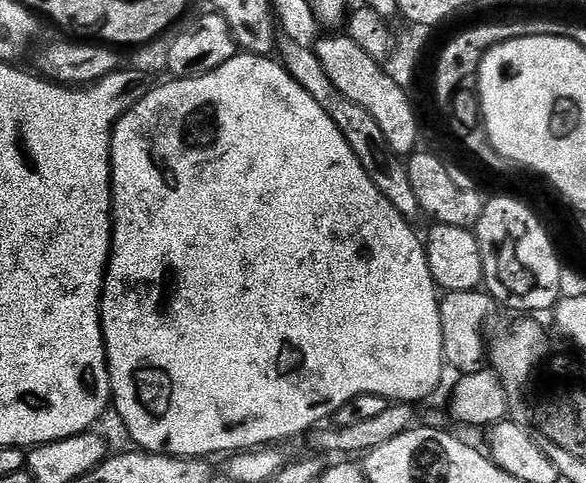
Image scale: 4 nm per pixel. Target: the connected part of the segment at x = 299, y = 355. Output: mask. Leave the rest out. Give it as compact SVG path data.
M238 52L234 58L227 60L215 72L207 72L198 78L179 78L168 80L162 86L150 89L142 98L137 99L134 106L125 111L124 116L113 125L113 139L109 163L113 169L113 246L109 249L109 266L105 269L105 286L101 289L101 331L105 337L105 360L109 363L109 388L111 391L112 409L117 409L125 430L138 442L142 451L151 454L167 454L178 458L204 459L205 454L225 454L240 452L254 448L264 448L270 444L281 444L284 438L293 438L296 434L304 435L314 427L332 416L343 404L347 404L360 394L383 396L397 404L417 404L437 386L443 367L443 328L441 327L441 304L439 287L431 276L431 268L427 264L425 243L412 230L410 219L404 218L379 192L379 188L367 176L363 164L351 152L351 144L343 140L343 132L335 128L331 116L307 96L307 92L288 72L280 61L269 56Z

